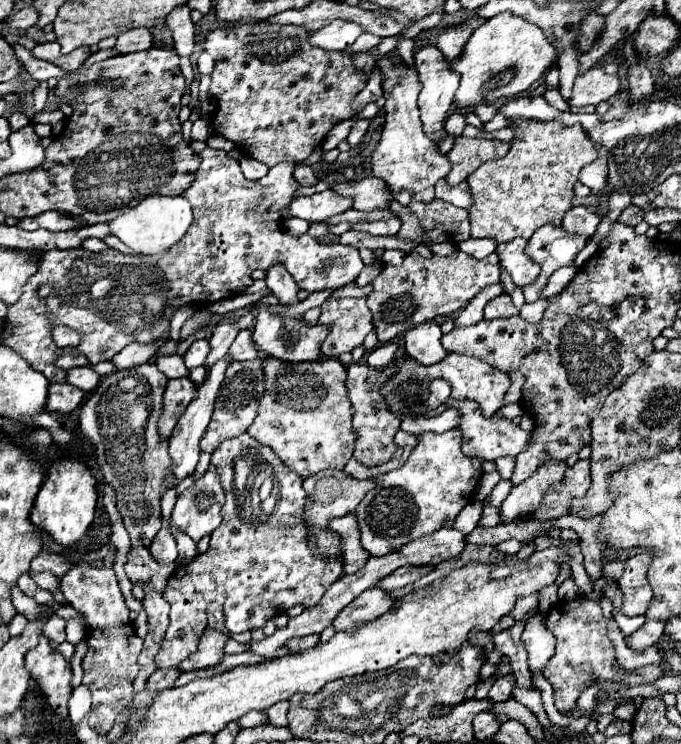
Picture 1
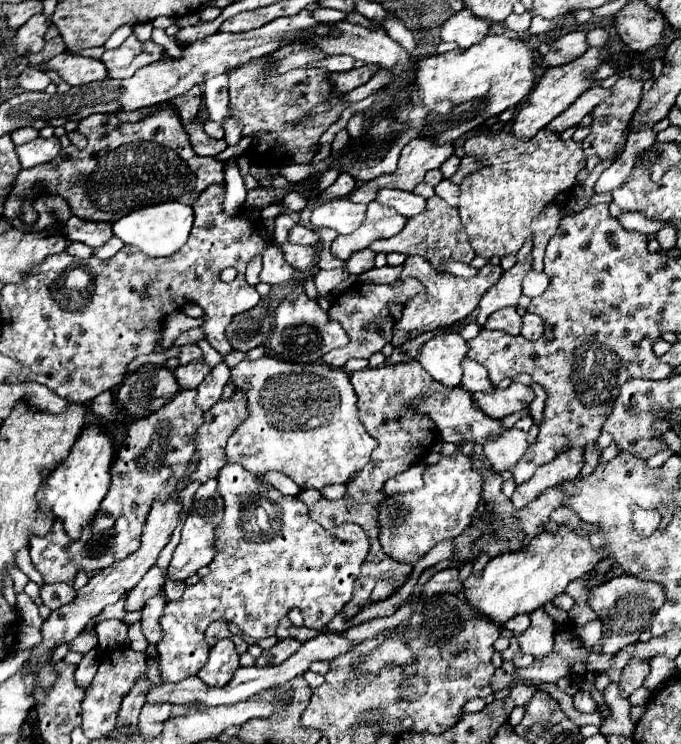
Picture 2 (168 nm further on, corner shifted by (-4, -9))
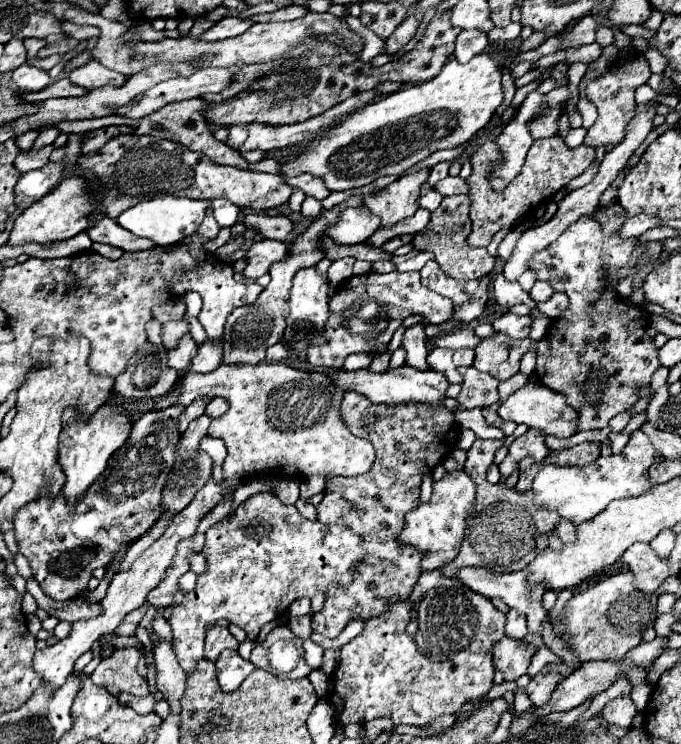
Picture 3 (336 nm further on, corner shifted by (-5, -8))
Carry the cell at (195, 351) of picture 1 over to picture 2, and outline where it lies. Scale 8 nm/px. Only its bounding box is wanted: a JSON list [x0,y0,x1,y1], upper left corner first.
[179,345,203,365]

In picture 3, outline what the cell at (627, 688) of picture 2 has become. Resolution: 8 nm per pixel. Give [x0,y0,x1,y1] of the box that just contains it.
[602,696,636,728]

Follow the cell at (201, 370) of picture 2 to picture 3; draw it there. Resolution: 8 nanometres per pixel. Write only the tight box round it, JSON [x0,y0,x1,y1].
[190,338,224,372]

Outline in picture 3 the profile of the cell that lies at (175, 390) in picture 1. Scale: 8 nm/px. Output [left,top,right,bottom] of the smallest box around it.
[14,404,184,602]

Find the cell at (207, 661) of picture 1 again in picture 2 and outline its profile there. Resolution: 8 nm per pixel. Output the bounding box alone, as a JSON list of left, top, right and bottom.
[199,639,239,687]

